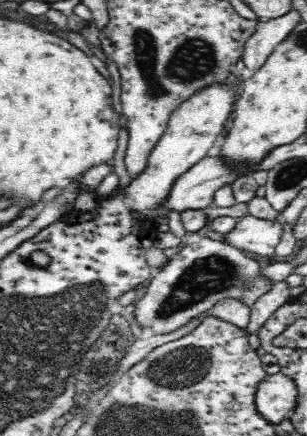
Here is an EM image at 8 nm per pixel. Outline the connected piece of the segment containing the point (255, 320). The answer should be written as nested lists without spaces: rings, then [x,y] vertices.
[[[275,281],[272,289],[261,297],[257,298],[253,305],[250,306],[250,323],[244,328],[246,333],[255,334],[263,323],[289,299],[291,287],[286,281]]]

